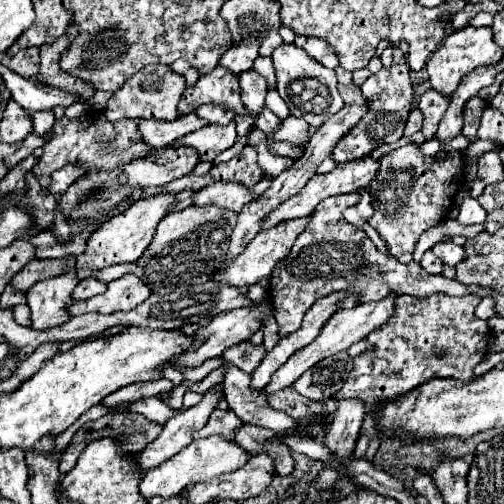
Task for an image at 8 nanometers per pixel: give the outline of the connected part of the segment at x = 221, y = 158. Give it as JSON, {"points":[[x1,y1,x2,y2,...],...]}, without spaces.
{"points":[[248,135,241,138,239,141,236,142,231,148,225,150,223,153,218,155,215,160,213,160,213,164,219,164,221,162,229,161,231,158,237,156,241,150,248,145]]}

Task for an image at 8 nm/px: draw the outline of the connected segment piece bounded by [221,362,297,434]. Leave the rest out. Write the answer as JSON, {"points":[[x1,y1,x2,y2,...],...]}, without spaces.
{"points":[[221,362,221,366,225,368,225,376,221,382,221,386,225,390,225,398,229,402,229,408,243,422,271,428,277,434,283,434,283,432,295,428,297,422,291,416,287,416,285,412,271,408,267,404,266,395,261,392,251,392,249,374,235,368,235,364,231,364,231,362]]}

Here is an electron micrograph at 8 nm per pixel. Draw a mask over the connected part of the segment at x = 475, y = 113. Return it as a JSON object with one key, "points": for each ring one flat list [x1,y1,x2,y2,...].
{"points":[[473,96,467,100,467,106,463,110,463,120,465,120,465,126,463,126,463,136,467,140,477,140,477,128,479,128,479,120,481,120,481,114,485,110,487,102,479,96]]}

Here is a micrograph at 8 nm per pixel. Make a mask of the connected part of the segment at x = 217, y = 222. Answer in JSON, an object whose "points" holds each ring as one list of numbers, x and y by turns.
{"points":[[215,206,207,208,185,208,181,212,173,212,165,216,157,228,153,242,143,252,143,256,137,262,131,264,117,264,113,268,103,268,99,274,101,280,113,280,121,278,123,274,135,274,151,288,155,294,171,294,175,292,187,292,191,286,203,284,211,278,211,274,221,268,221,262,227,260,229,252,229,236,235,228,237,212,221,210]]}

